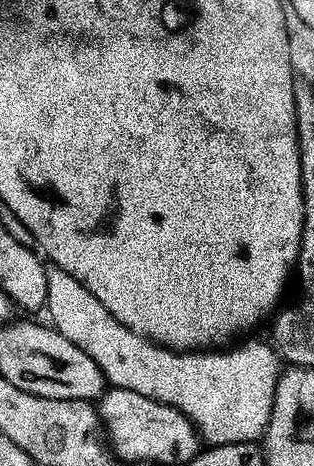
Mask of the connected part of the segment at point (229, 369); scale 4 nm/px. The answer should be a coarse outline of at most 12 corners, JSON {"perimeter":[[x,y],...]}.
{"perimeter":[[45,262],[47,322],[105,384],[178,409],[201,440],[256,443],[269,344],[172,351]]}

